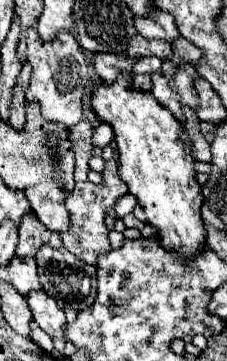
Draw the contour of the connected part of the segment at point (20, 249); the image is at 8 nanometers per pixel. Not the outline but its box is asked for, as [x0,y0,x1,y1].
[17,214,62,256]

